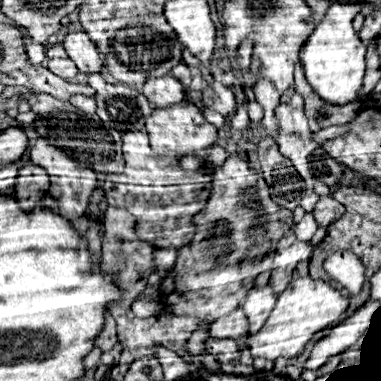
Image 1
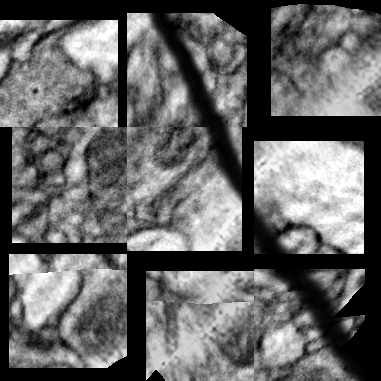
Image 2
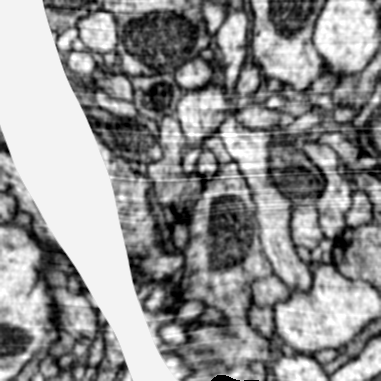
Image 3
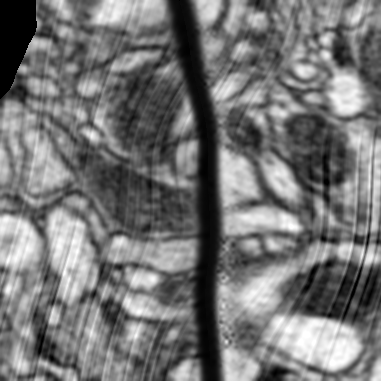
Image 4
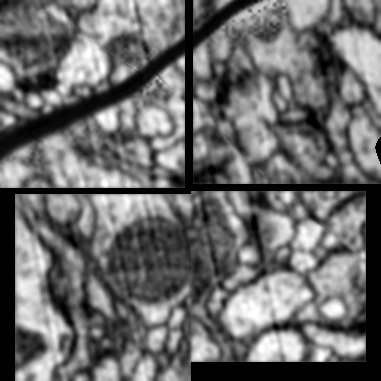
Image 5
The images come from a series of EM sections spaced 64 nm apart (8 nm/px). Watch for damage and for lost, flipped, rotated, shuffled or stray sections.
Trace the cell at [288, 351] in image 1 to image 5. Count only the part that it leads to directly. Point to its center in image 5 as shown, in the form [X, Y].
[271, 301]

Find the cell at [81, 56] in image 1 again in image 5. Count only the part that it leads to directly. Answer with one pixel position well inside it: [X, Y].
[88, 63]

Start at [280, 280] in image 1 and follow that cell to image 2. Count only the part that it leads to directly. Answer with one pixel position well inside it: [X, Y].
[113, 121]

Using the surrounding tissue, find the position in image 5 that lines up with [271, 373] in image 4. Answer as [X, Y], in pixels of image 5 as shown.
[351, 20]

